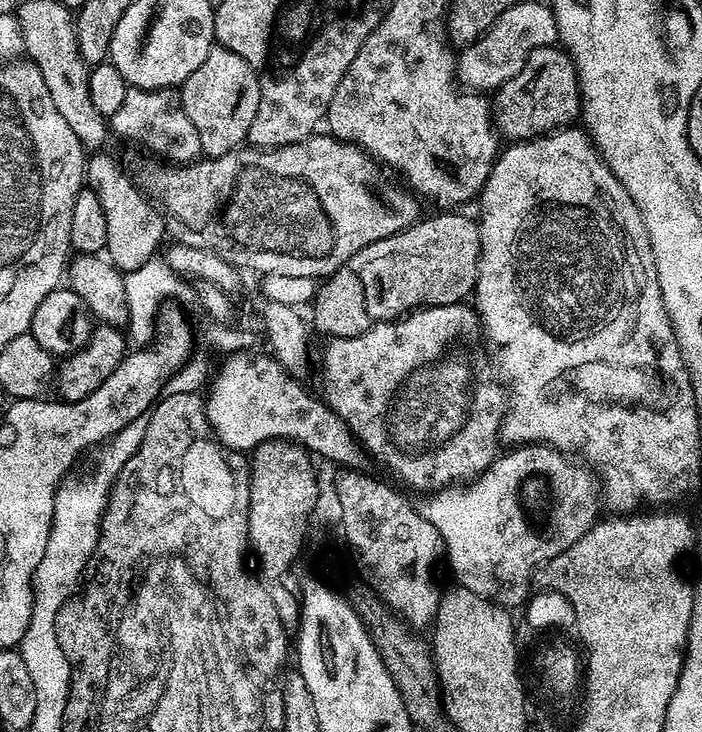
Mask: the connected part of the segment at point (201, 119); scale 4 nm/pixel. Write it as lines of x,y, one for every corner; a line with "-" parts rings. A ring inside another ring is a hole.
213,46
202,61
202,66
198,66
198,70
194,70
194,74
179,85
180,104
186,118
194,122
194,130
198,130
200,150
205,157
237,151
247,141
254,114
258,114
260,81
257,69
238,58
238,54

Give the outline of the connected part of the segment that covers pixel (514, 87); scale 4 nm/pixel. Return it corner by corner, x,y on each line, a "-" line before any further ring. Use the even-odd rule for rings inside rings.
559,47
535,48
528,54
522,70
495,90
490,103
492,118
501,137
509,136
509,141
523,142
547,136
549,132
571,125
575,121
572,119
581,115
576,67
567,51

